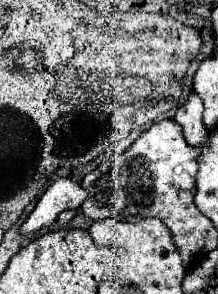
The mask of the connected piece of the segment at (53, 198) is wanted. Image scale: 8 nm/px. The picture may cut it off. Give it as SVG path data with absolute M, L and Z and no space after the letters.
M66 177L54 181L44 191L30 217L22 223L20 235L32 235L38 233L42 227L50 227L56 221L58 213L66 209L78 209L84 199L86 199L86 191L82 189L80 183Z

